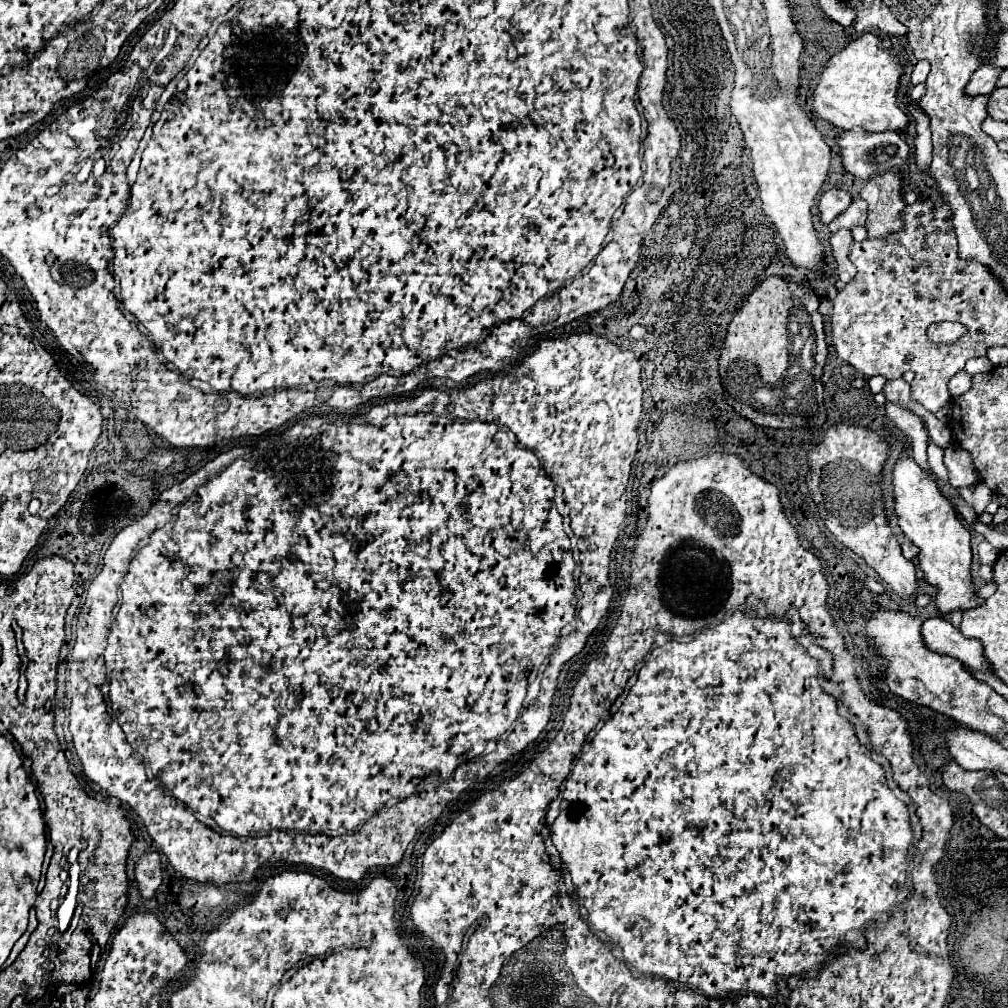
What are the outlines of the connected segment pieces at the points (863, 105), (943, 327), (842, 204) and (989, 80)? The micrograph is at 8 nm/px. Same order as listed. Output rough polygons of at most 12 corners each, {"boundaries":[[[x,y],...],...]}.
{"boundaries":[[[874,33],[836,53],[814,91],[840,129],[904,131],[904,63]],[[932,323],[926,331],[936,345],[953,344],[966,335],[962,323]],[[844,189],[820,197],[822,223],[832,223],[852,203]],[[982,63],[966,93],[988,95],[1004,69]]]}

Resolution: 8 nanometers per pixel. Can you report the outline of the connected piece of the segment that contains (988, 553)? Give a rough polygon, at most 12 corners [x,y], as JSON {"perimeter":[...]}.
{"perimeter":[[989,542],[977,548],[981,564],[993,565],[1000,554]]}

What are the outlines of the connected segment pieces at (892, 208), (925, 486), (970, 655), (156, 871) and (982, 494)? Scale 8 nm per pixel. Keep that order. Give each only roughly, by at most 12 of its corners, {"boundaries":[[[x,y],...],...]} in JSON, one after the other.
{"boundaries":[[[882,173],[860,191],[870,239],[902,231],[902,175]],[[902,451],[894,511],[942,613],[984,601],[970,531],[936,475]],[[944,617],[926,619],[922,639],[972,671],[992,671],[978,639]],[[148,853],[136,865],[136,881],[144,899],[162,883],[160,855]],[[984,483],[974,491],[958,489],[976,513],[984,512],[993,494]]]}

